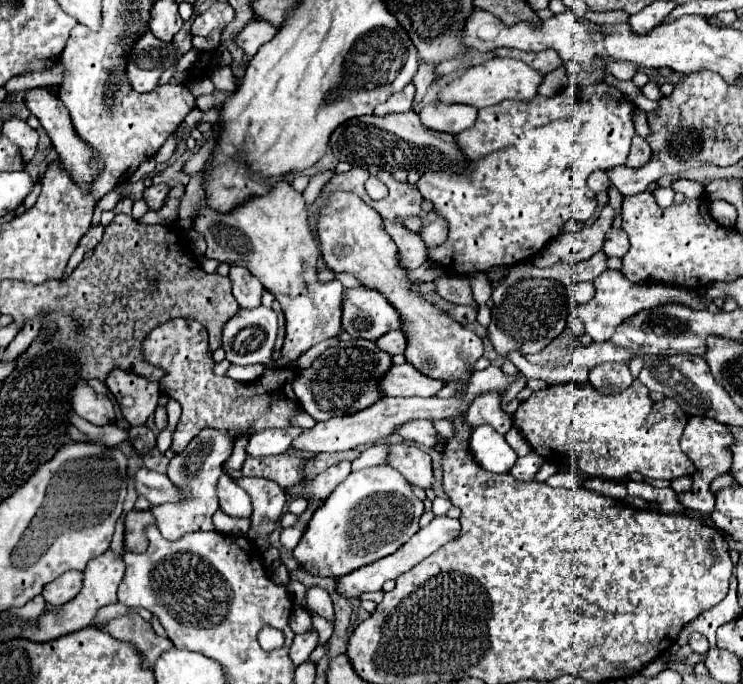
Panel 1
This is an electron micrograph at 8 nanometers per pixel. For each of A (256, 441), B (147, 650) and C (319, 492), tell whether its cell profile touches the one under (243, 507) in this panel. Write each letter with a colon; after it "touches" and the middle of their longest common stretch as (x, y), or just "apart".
A: apart
B: apart
C: apart

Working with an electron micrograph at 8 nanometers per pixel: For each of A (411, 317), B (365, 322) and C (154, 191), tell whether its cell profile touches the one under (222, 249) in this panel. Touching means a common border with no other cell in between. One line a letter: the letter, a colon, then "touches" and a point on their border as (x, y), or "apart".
A: touches (318, 247)
B: touches (341, 309)
C: apart

